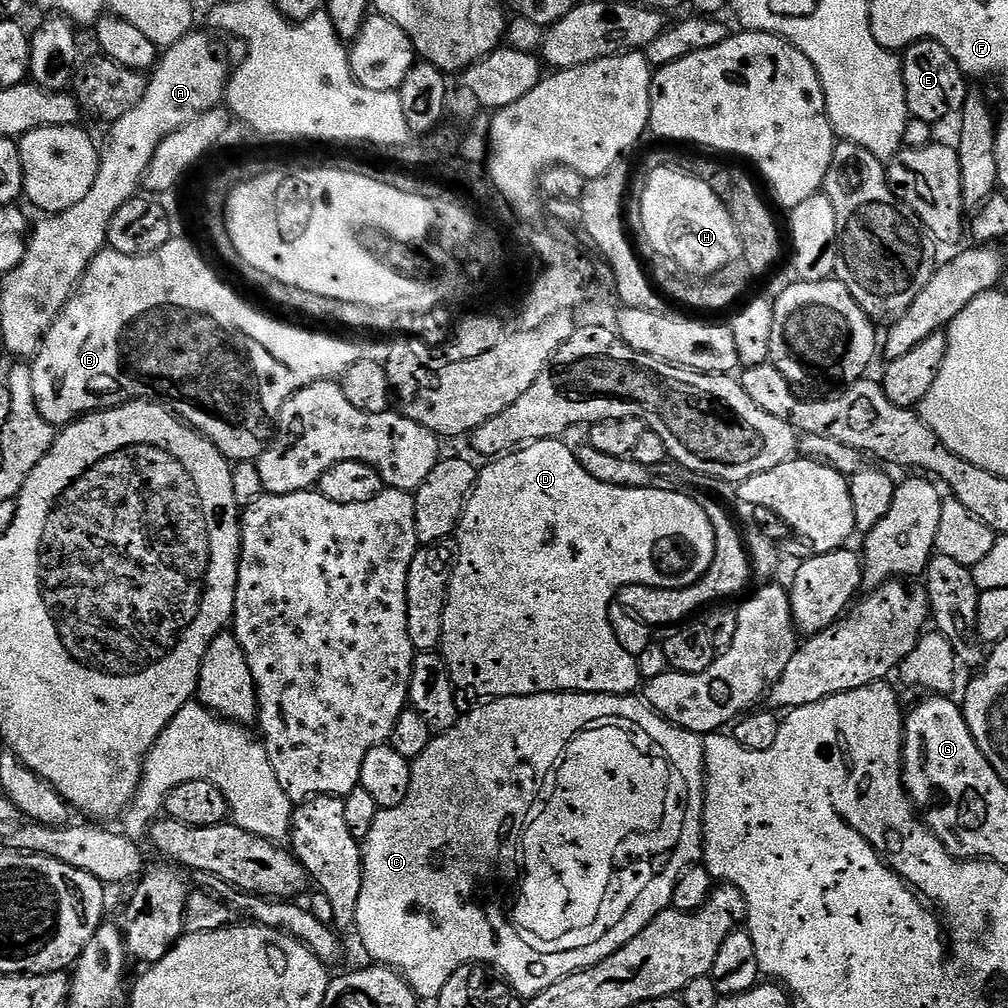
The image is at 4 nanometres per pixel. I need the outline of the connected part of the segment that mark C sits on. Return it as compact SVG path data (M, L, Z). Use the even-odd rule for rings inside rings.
M543 692L533 696L501 696L489 699L481 704L484 705L481 708L474 709L473 712L465 711L449 732L433 735L432 740L426 746L426 750L422 750L420 757L411 761L410 794L406 794L406 802L402 802L402 806L381 810L374 818L374 826L370 826L370 834L362 841L364 873L362 874L362 894L358 894L358 914L356 915L354 932L360 935L361 946L368 951L368 956L372 959L369 961L386 968L393 968L396 972L399 972L404 981L416 991L417 997L424 1002L427 1002L427 1000L439 1001L449 978L467 964L491 966L503 977L508 987L517 996L531 998L537 996L542 990L554 986L562 978L566 978L575 972L581 972L584 968L589 968L606 958L610 958L610 954L614 954L619 948L626 946L626 942L630 942L630 938L642 934L642 930L646 930L646 926L654 917L669 908L674 894L674 886L680 880L680 876L686 869L693 867L704 854L704 741L692 732L687 732L670 722L666 722L666 718L658 715L639 695L607 696L601 692ZM507 876L508 896L506 896L506 902L512 908L513 916L508 919L506 924L500 924L500 916L492 916L492 902L472 903L475 902L476 895L479 894L480 887L483 884L488 884L491 880L504 880Z

